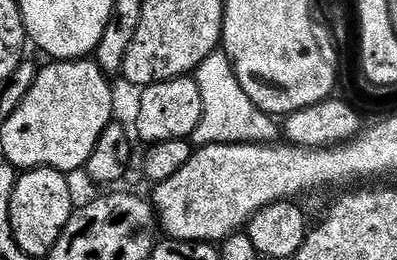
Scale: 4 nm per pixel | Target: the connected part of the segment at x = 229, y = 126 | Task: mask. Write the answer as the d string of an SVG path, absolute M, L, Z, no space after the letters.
M216 50L196 72L194 78L202 93L202 121L198 121L198 129L192 136L191 142L196 145L209 143L262 143L272 145L278 139L278 123L271 115L267 115L238 85L238 77L223 50Z

